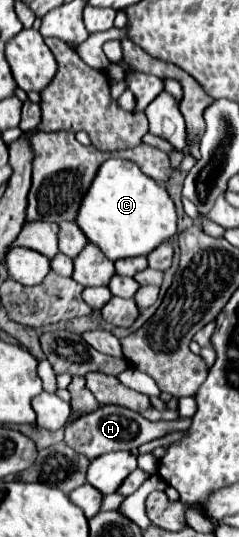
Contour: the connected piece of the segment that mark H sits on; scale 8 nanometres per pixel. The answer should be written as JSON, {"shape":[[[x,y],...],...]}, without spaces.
{"shape":[[[106,405],[106,407],[98,407],[94,413],[82,415],[82,419],[76,419],[74,423],[66,425],[64,431],[64,441],[68,447],[72,447],[74,451],[78,451],[80,455],[86,455],[88,459],[96,459],[98,455],[110,453],[110,451],[134,451],[140,445],[154,441],[166,433],[172,431],[184,431],[188,429],[190,419],[178,419],[178,421],[148,421],[144,419],[140,413],[126,409],[126,407],[116,407],[116,405]]]}

